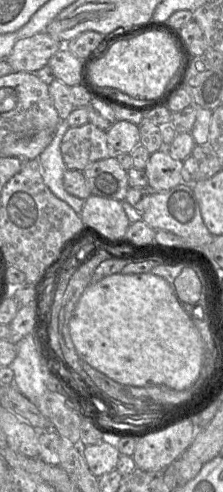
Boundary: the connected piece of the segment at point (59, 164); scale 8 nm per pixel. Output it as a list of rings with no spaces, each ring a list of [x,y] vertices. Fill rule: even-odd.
[[[61,120],[55,130],[52,142],[41,153],[38,160],[45,185],[57,198],[67,203],[76,213],[80,214],[84,200],[70,195],[63,187],[63,175],[67,168],[62,158],[60,145],[68,129],[67,122]]]

